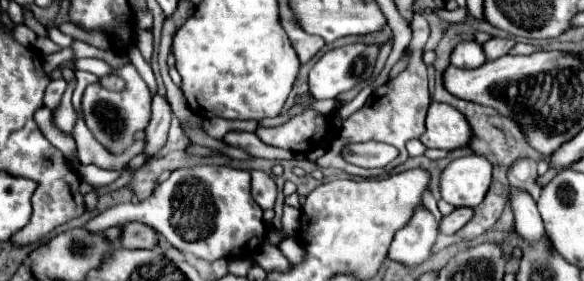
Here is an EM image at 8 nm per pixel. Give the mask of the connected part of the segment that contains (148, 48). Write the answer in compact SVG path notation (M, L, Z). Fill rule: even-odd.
M138 31L138 35L134 37L134 41L136 41L136 47L140 49L142 57L144 57L144 59L150 63L152 53L154 53L154 41L152 41L152 33L148 33L148 31Z

